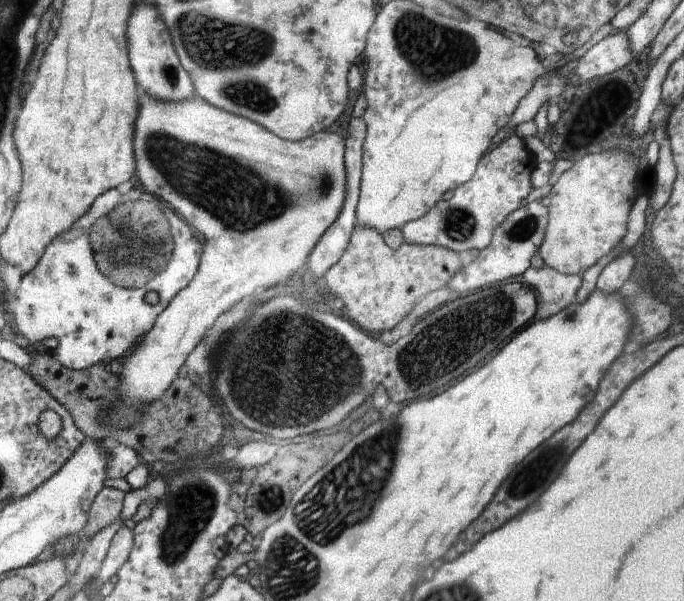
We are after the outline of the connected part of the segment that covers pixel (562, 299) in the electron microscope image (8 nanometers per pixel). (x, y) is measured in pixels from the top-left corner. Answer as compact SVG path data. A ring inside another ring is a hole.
M530 266L520 279L540 294L547 318L562 312L565 306L576 303L576 292L580 288L582 276L562 274L549 266L540 269Z

